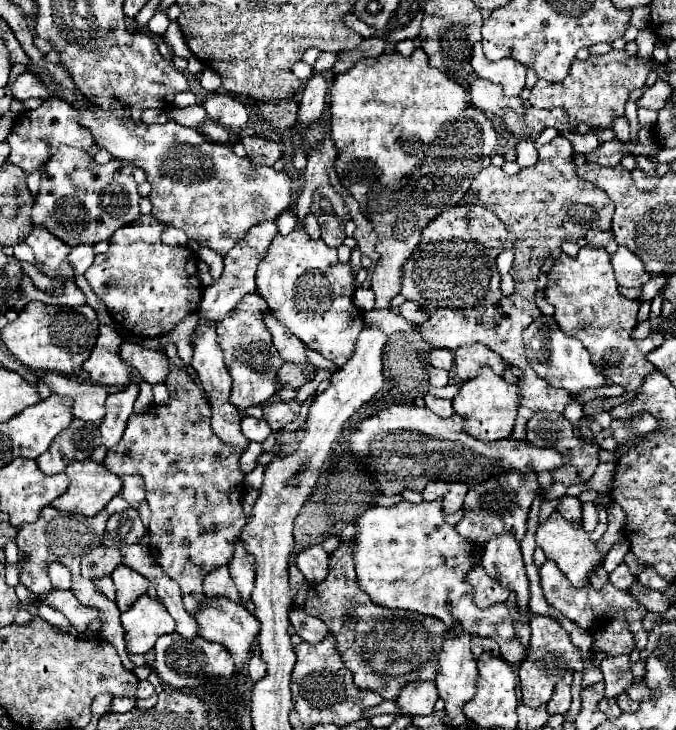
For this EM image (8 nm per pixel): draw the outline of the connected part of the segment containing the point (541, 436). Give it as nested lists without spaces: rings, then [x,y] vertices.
[[[549,412],[549,414],[535,414],[529,422],[527,422],[527,440],[539,448],[555,448],[557,452],[561,452],[563,456],[563,466],[559,470],[551,470],[551,476],[555,482],[561,482],[565,486],[571,486],[571,484],[583,484],[587,482],[593,474],[595,474],[595,468],[599,464],[599,444],[595,442],[585,442],[581,438],[575,436],[573,432],[573,424],[563,416],[563,414],[555,414],[555,412]]]

